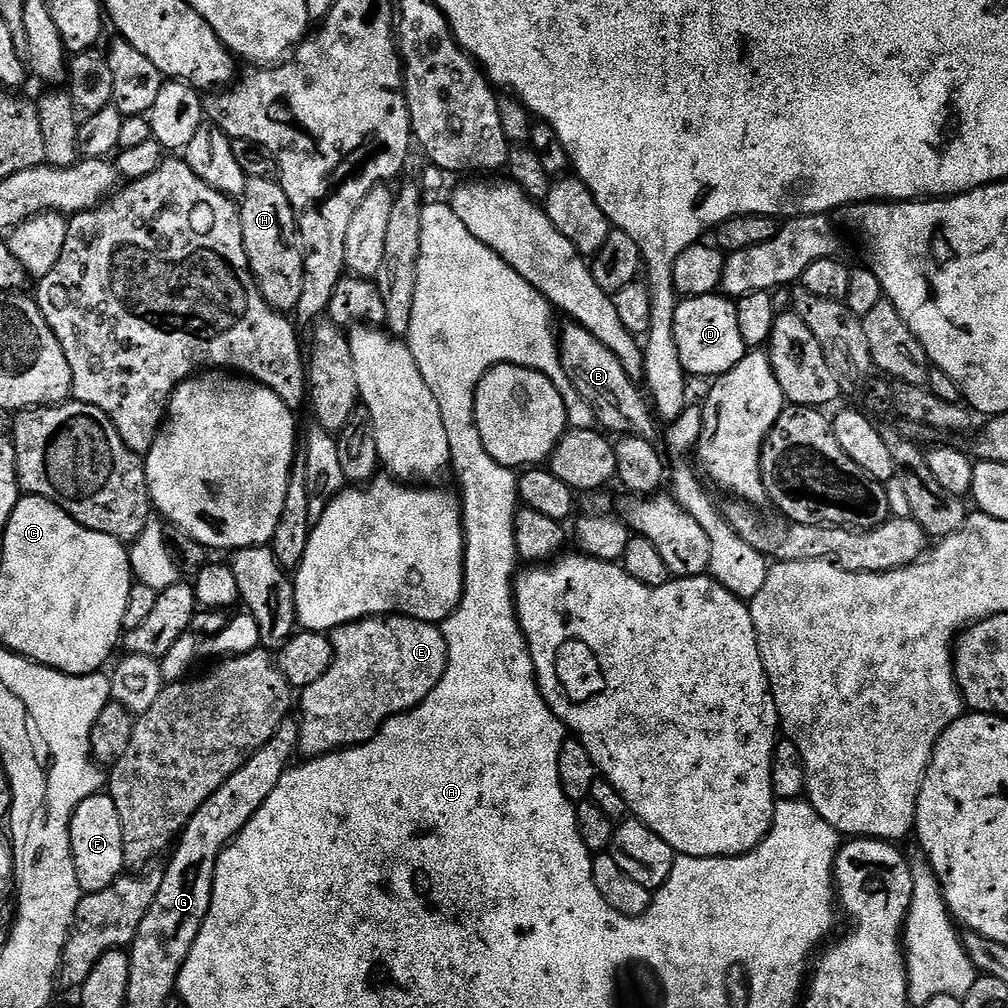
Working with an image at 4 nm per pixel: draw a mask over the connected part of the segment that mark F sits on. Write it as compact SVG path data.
M97 794L86 798L74 810L70 830L70 846L74 854L74 870L78 870L78 886L81 893L106 890L125 871L122 850L122 822L118 818L118 806L111 795Z

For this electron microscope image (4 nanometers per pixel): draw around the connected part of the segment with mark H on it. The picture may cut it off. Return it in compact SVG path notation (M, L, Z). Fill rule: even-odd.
M253 176L239 206L248 265L256 276L260 293L271 308L285 314L291 313L304 293L304 243L290 198L286 198L284 188L275 179Z

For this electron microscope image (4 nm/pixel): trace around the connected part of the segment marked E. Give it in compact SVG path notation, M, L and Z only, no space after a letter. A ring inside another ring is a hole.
M367 616L364 620L343 624L331 633L330 639L334 650L330 670L326 670L318 682L303 688L298 696L299 751L305 752L303 755L308 758L365 744L390 717L419 706L436 689L448 665L443 631L437 625L409 616Z

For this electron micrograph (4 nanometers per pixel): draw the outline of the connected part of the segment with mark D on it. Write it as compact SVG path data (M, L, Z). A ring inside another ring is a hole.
M723 294L681 299L674 310L674 342L689 377L715 378L734 370L746 354L738 327L736 300Z

